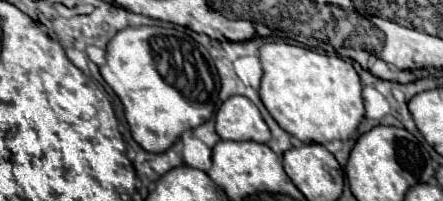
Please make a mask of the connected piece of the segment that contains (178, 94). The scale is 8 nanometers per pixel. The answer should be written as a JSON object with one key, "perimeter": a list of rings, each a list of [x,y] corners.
{"perimeter":[[[140,25],[118,31],[106,47],[106,63],[100,65],[100,75],[120,97],[134,141],[152,153],[166,151],[186,129],[194,129],[208,121],[214,113],[220,91],[220,77],[210,53],[180,27]]]}

